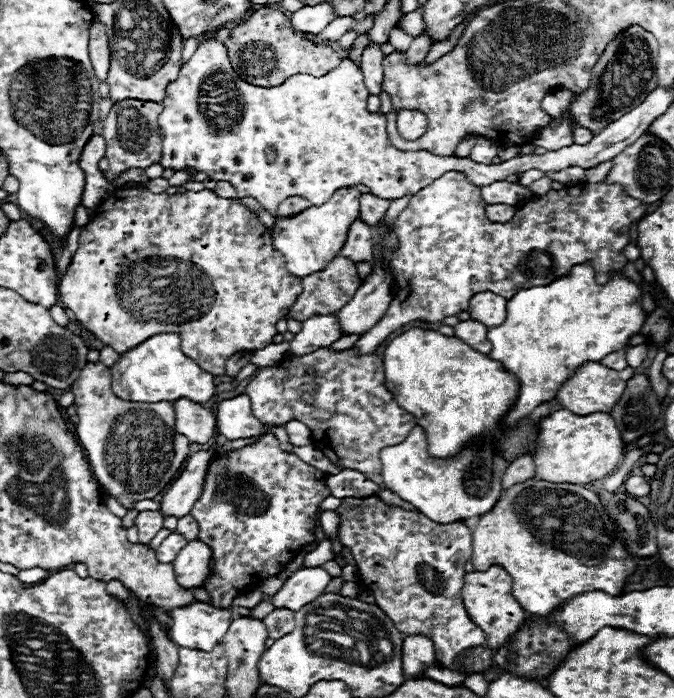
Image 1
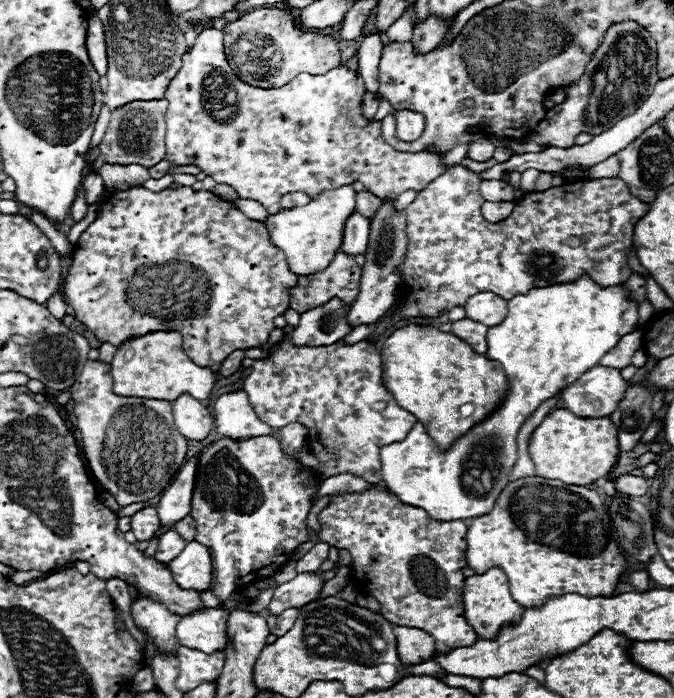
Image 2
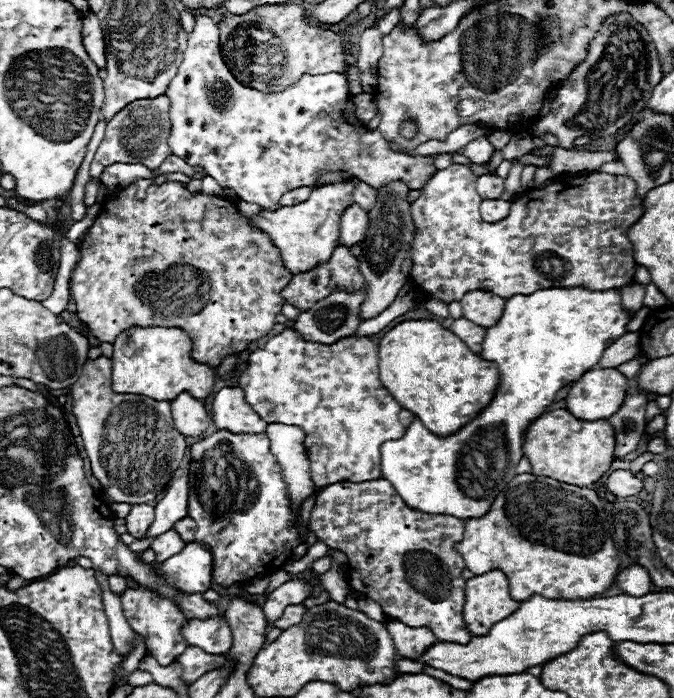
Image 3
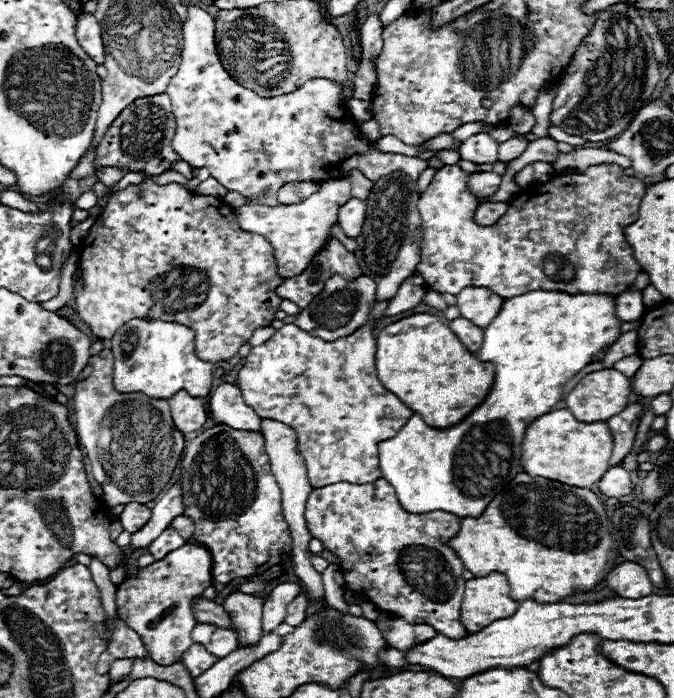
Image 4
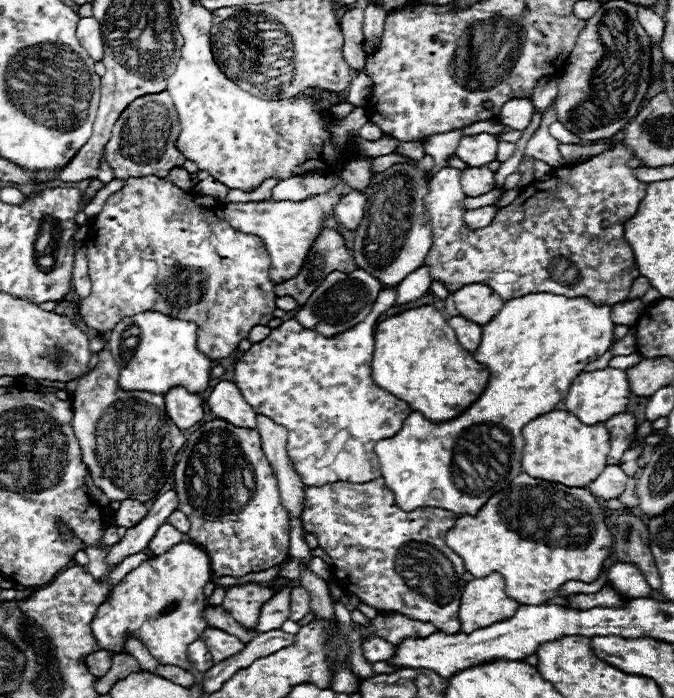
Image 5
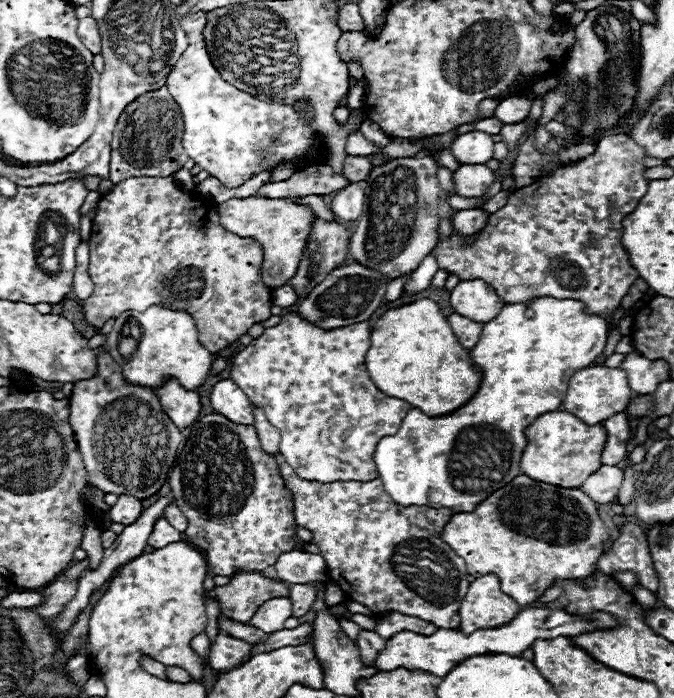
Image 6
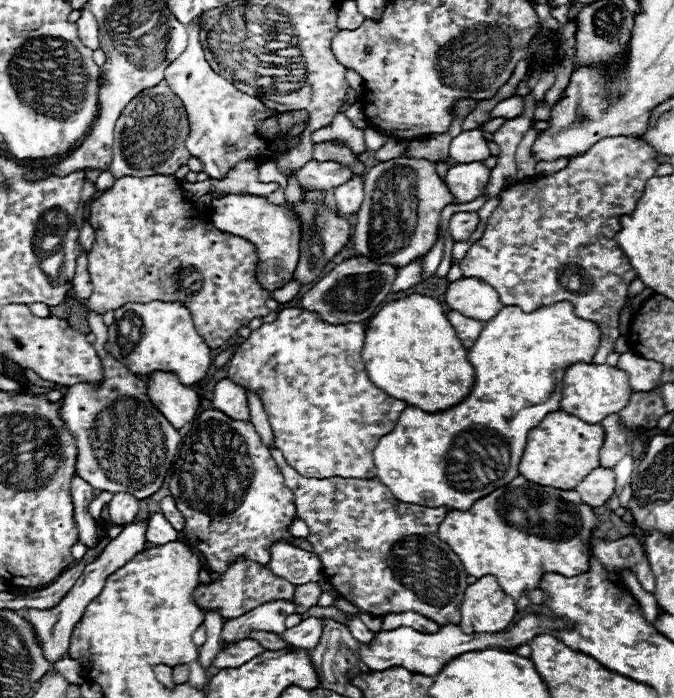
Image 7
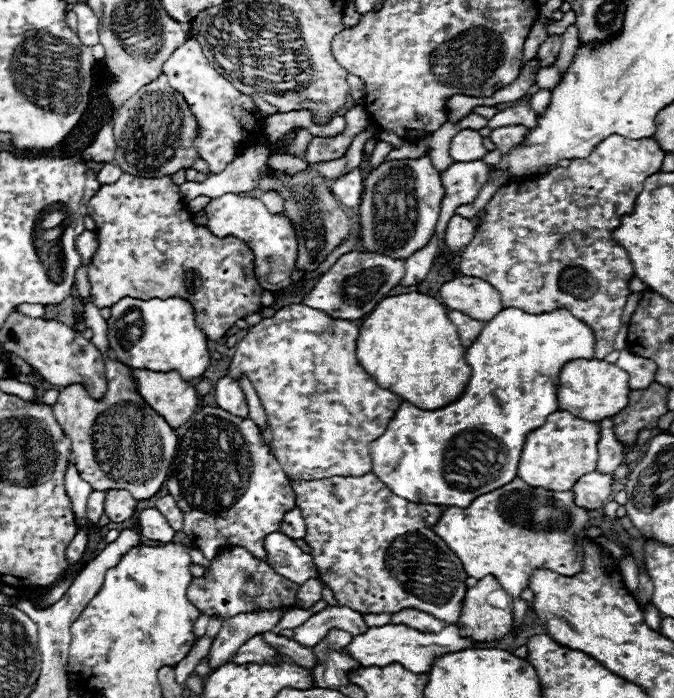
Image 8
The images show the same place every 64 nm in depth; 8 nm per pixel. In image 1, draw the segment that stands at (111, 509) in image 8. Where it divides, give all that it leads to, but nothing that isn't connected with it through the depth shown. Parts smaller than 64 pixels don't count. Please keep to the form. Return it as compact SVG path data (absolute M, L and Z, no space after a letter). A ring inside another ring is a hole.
M140 512L136 516L136 528L138 528L138 538L142 544L150 544L152 538L156 536L158 530L162 530L164 524L164 516L160 512Z

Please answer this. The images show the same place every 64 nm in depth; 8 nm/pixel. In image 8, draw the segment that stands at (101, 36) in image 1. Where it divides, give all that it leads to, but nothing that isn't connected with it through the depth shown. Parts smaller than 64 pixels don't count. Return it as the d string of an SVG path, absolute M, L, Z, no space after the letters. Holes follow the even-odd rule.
M76 2L76 6L72 8L78 16L78 32L80 32L80 40L86 46L96 46L98 44L98 18L94 16L94 12L82 4Z

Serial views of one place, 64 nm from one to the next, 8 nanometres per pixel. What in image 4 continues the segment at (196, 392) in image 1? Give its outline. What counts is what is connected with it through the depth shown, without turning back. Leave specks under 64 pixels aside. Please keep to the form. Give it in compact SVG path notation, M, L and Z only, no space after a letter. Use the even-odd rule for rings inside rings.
M130 320L128 324L120 326L116 336L110 340L112 354L114 354L114 388L118 392L142 392L150 398L172 398L176 392L186 390L190 396L206 398L212 392L214 380L214 364L202 362L194 354L194 332L176 322L162 322L162 320Z

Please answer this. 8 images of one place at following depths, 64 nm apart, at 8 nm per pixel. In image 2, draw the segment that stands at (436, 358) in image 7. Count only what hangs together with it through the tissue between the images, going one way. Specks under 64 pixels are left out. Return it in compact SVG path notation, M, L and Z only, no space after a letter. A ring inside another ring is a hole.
M432 326L398 328L382 346L382 380L394 400L414 414L440 450L448 450L506 398L508 378L496 360L476 354L464 340Z

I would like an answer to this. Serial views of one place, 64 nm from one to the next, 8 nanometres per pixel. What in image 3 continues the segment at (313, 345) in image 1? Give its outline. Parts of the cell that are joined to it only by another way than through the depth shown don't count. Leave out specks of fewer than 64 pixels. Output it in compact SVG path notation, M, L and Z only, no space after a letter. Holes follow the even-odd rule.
M364 290L352 294L334 292L332 296L316 302L310 310L302 312L294 330L308 342L334 344L340 338L352 336L360 324L358 310L364 300Z

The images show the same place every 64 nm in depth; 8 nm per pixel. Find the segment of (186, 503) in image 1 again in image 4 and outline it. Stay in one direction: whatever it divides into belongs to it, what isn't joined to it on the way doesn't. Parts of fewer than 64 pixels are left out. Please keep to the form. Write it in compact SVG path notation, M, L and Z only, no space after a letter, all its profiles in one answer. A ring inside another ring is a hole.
M172 484L166 490L166 494L152 506L152 520L148 520L148 524L140 532L132 534L130 546L146 548L152 540L156 540L156 536L160 536L160 532L164 532L164 528L170 528L176 516L182 516L182 514L184 514L182 486Z

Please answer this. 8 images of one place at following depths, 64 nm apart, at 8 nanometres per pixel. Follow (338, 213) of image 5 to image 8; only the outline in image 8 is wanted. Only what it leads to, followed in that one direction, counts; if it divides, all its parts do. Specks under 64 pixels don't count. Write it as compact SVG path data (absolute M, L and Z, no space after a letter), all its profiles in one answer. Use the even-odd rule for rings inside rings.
M356 168L348 176L342 176L340 180L332 182L330 190L344 208L356 208L362 202L362 190L364 190L362 182L364 182L364 176Z

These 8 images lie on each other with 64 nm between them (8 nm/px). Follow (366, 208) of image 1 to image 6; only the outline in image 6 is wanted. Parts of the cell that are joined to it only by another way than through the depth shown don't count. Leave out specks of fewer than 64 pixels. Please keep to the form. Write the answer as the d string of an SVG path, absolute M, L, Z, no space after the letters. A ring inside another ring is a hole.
M346 156L342 174L344 174L344 178L348 182L362 182L362 180L366 180L370 176L372 168L374 166L372 166L368 156Z

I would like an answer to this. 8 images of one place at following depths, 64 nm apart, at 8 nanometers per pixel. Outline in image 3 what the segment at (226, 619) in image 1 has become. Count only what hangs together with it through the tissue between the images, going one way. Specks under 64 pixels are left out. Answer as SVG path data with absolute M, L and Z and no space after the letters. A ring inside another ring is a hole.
M210 616L210 618L192 618L182 626L182 636L188 642L188 646L198 646L208 654L226 654L232 646L232 632L224 620L224 616Z

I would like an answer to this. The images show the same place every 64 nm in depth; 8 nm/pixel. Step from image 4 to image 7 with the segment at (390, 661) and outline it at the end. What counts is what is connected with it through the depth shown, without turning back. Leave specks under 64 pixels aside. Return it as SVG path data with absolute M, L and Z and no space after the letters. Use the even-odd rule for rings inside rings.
M350 616L350 622L348 622L346 626L350 628L352 636L354 636L358 642L362 642L362 644L370 644L370 642L372 642L374 632L368 630L368 628L358 620L358 616Z

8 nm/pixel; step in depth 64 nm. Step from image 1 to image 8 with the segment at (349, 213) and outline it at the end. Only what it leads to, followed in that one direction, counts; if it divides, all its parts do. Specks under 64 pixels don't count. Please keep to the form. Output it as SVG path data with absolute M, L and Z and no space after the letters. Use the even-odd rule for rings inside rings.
M224 194L220 198L212 198L204 208L208 216L208 228L214 236L236 236L244 240L254 250L254 266L256 278L264 290L276 292L290 286L290 276L296 266L298 248L296 248L296 230L284 214L270 214L268 208L258 198L242 196L242 194Z

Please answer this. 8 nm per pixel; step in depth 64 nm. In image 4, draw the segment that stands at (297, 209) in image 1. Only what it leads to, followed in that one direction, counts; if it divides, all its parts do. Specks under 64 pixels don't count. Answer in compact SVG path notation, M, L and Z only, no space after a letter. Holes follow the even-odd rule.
M316 182L284 184L284 188L280 188L280 192L278 192L278 202L280 204L298 204L300 200L306 200L318 188L320 188L320 184L316 184Z

